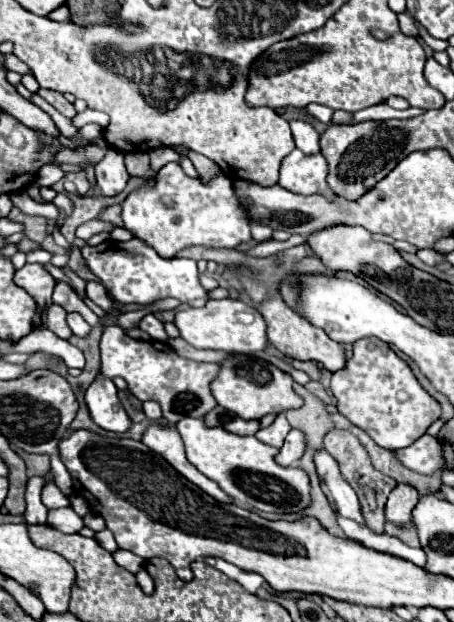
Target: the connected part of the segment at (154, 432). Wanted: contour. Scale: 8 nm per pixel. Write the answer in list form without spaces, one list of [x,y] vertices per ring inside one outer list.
[[[151,426],[143,436],[143,444],[161,458],[165,458],[175,470],[179,470],[179,474],[183,474],[189,482],[199,486],[205,494],[211,494],[211,498],[215,498],[217,502],[233,502],[233,498],[227,496],[213,480],[209,480],[195,466],[191,466],[191,462],[185,458],[183,440],[177,428]]]

